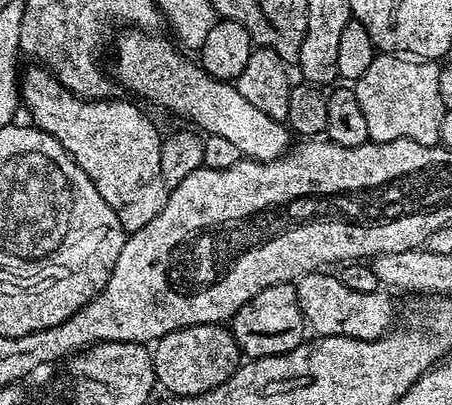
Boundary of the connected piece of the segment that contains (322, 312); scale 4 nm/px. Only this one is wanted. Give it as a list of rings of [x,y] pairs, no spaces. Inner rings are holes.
[[[328,270],[307,272],[295,281],[298,306],[304,315],[304,323],[313,328],[316,336],[345,336],[359,340],[377,340],[393,327],[392,300],[387,291],[358,294],[350,286],[342,286],[339,275]]]

